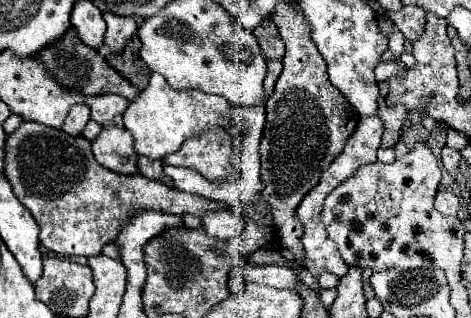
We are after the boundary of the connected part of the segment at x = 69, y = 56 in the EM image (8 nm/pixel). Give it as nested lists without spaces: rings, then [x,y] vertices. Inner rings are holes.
[[[70,28],[58,42],[54,42],[52,46],[46,46],[34,58],[40,60],[44,64],[44,68],[52,74],[52,78],[60,86],[68,88],[70,92],[78,92],[84,96],[118,94],[118,96],[124,96],[128,100],[134,100],[138,96],[138,90],[126,78],[122,78],[116,70],[112,70],[106,64],[106,60],[100,56],[98,50],[90,50],[90,46],[84,46],[84,42],[80,42],[76,28]]]

